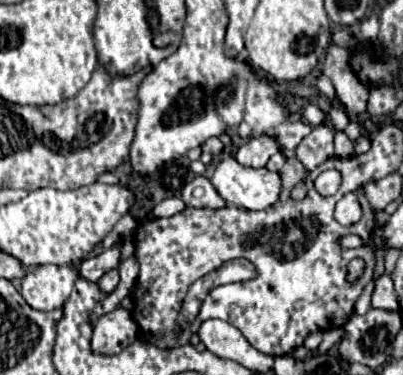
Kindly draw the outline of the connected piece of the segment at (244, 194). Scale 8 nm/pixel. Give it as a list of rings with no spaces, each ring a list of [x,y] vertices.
[[[225,157],[217,165],[211,183],[229,205],[253,211],[271,207],[281,191],[279,173],[245,167],[235,157]]]

